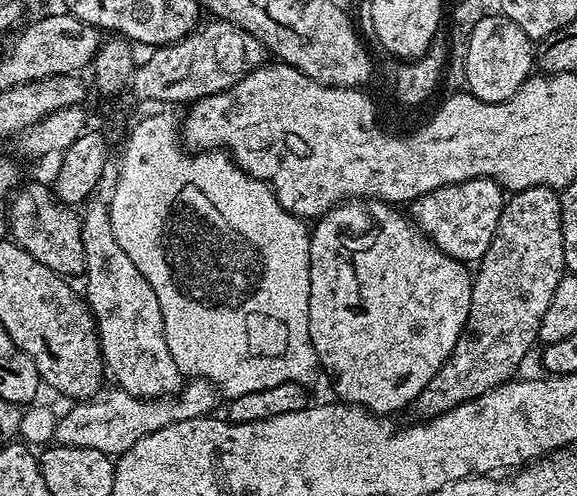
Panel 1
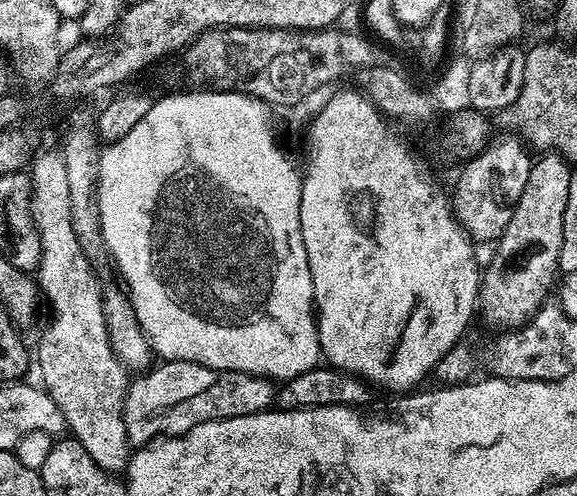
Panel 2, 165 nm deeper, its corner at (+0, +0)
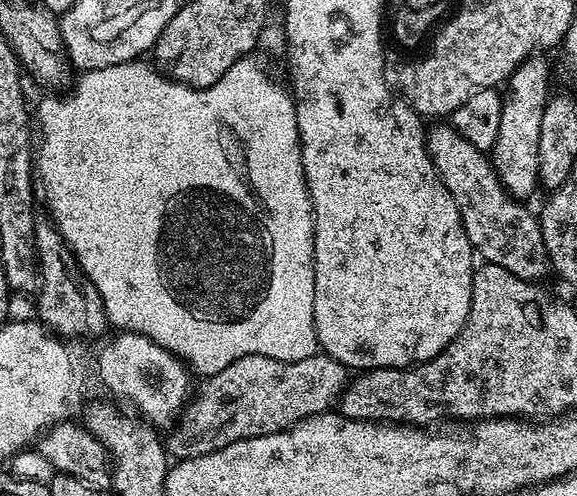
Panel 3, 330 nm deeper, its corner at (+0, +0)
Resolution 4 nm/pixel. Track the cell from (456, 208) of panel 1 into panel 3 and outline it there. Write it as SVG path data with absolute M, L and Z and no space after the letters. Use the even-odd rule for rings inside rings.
M543 55L527 56L514 70L514 74L506 81L506 89L502 96L502 122L498 122L498 138L490 153L492 169L498 174L504 189L514 200L531 201L531 196L538 192L540 175L538 174L538 138L542 135L542 110L546 110L546 102L550 99L548 92L548 64Z

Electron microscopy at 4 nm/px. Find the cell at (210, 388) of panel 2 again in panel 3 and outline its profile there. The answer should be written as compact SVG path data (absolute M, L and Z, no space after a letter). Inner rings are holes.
M317 354L301 360L275 360L265 356L243 356L230 362L226 370L207 377L200 393L191 397L186 411L179 417L180 436L186 443L196 443L195 451L217 452L239 440L249 440L255 436L266 436L275 432L287 432L295 424L320 416L323 412L335 409L344 389L350 383L349 369L334 358Z

